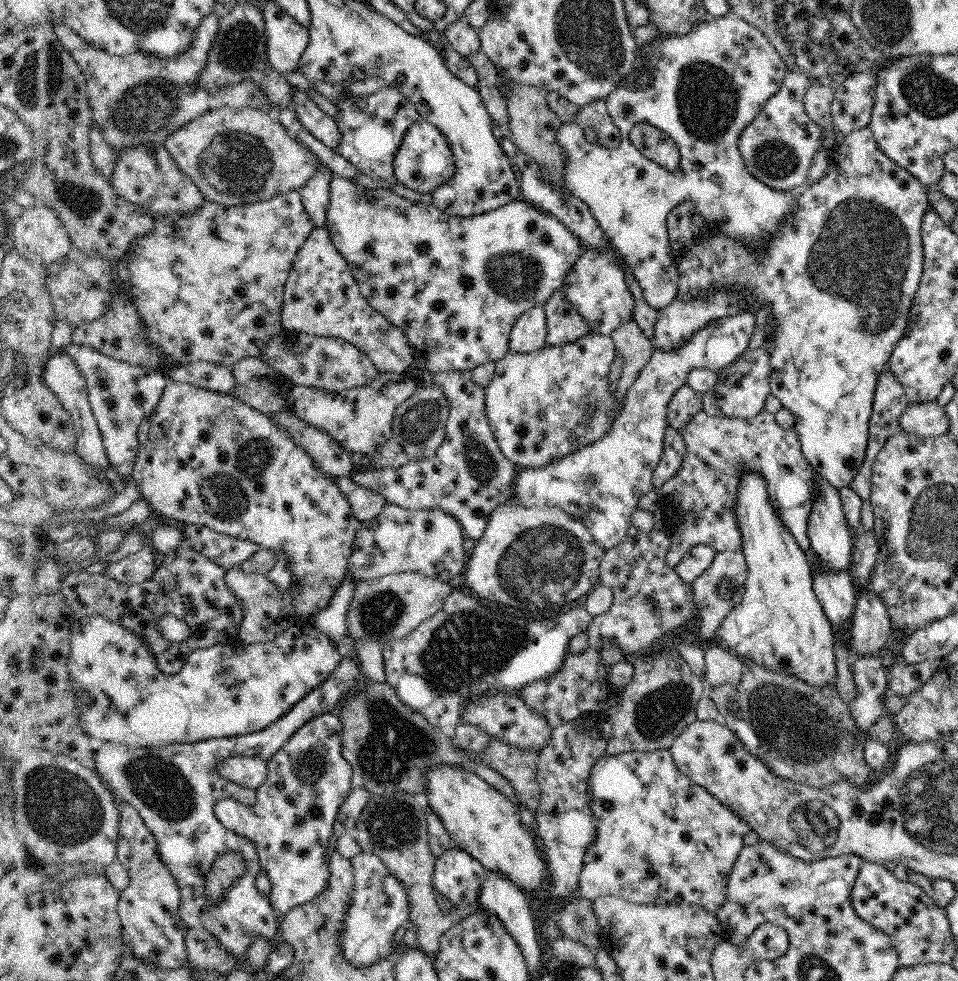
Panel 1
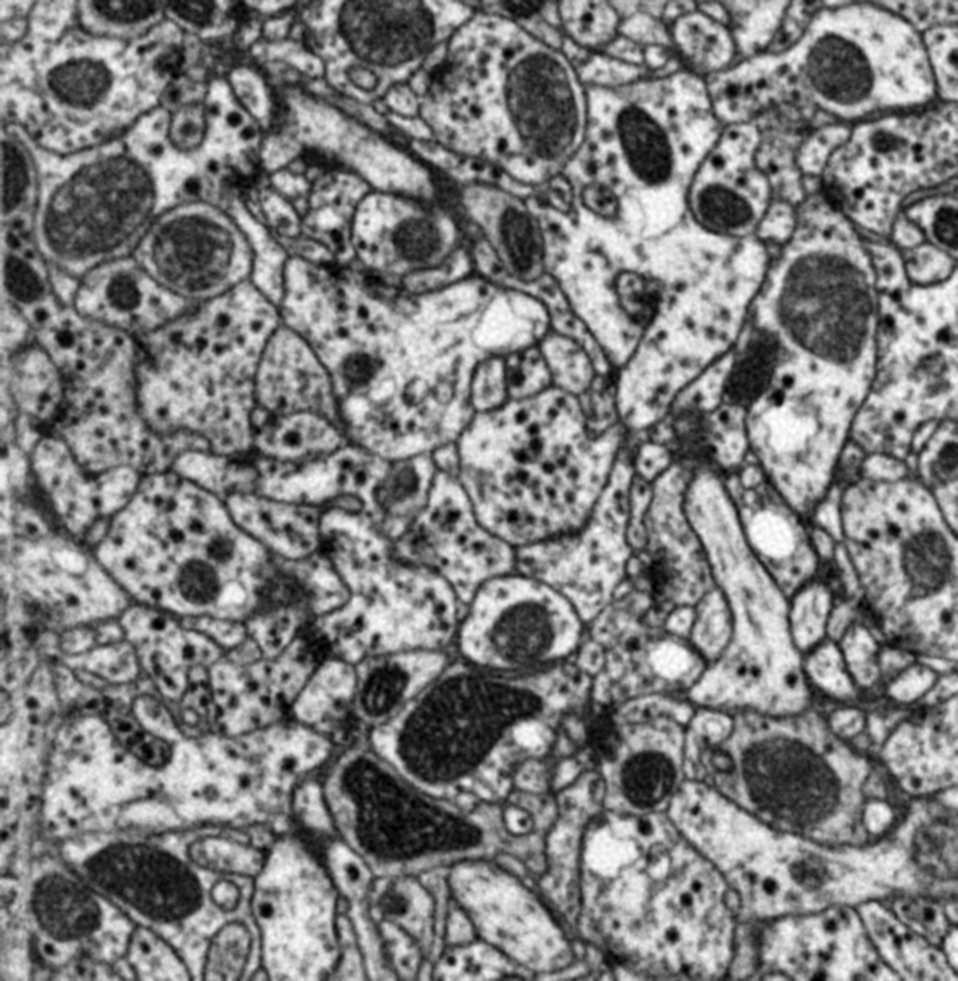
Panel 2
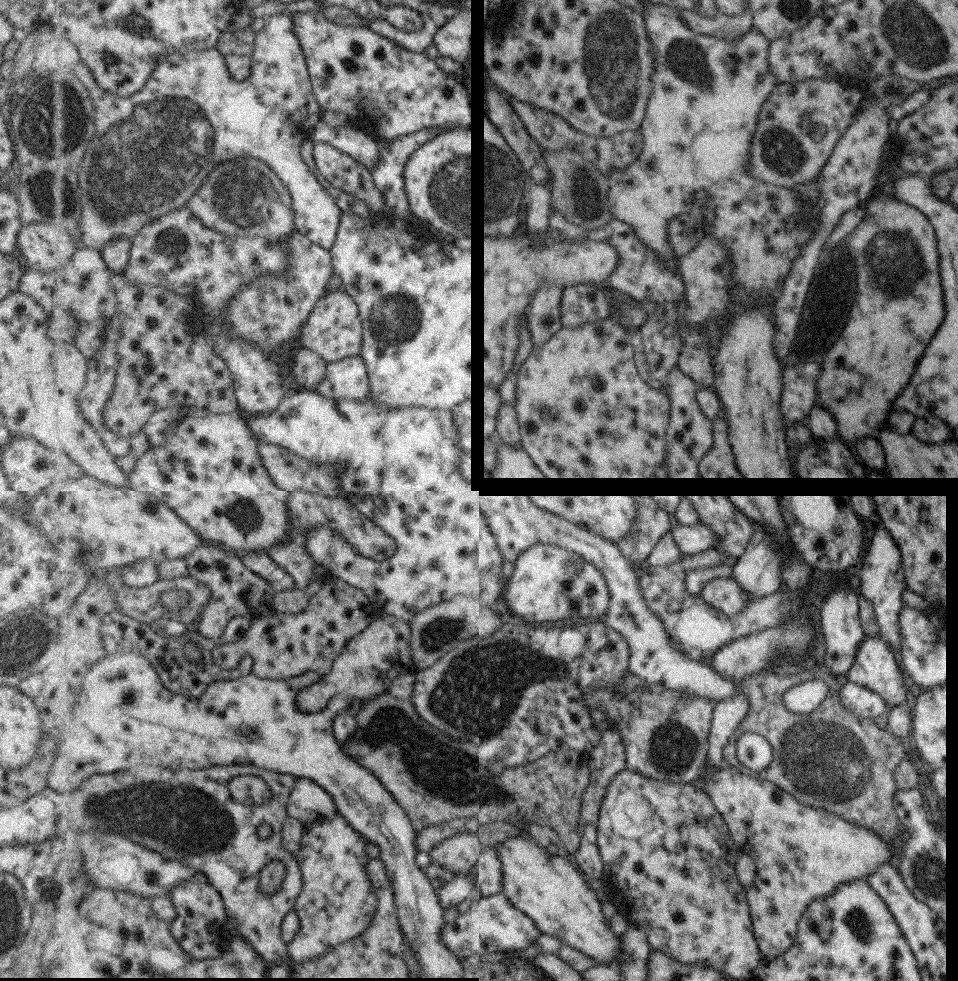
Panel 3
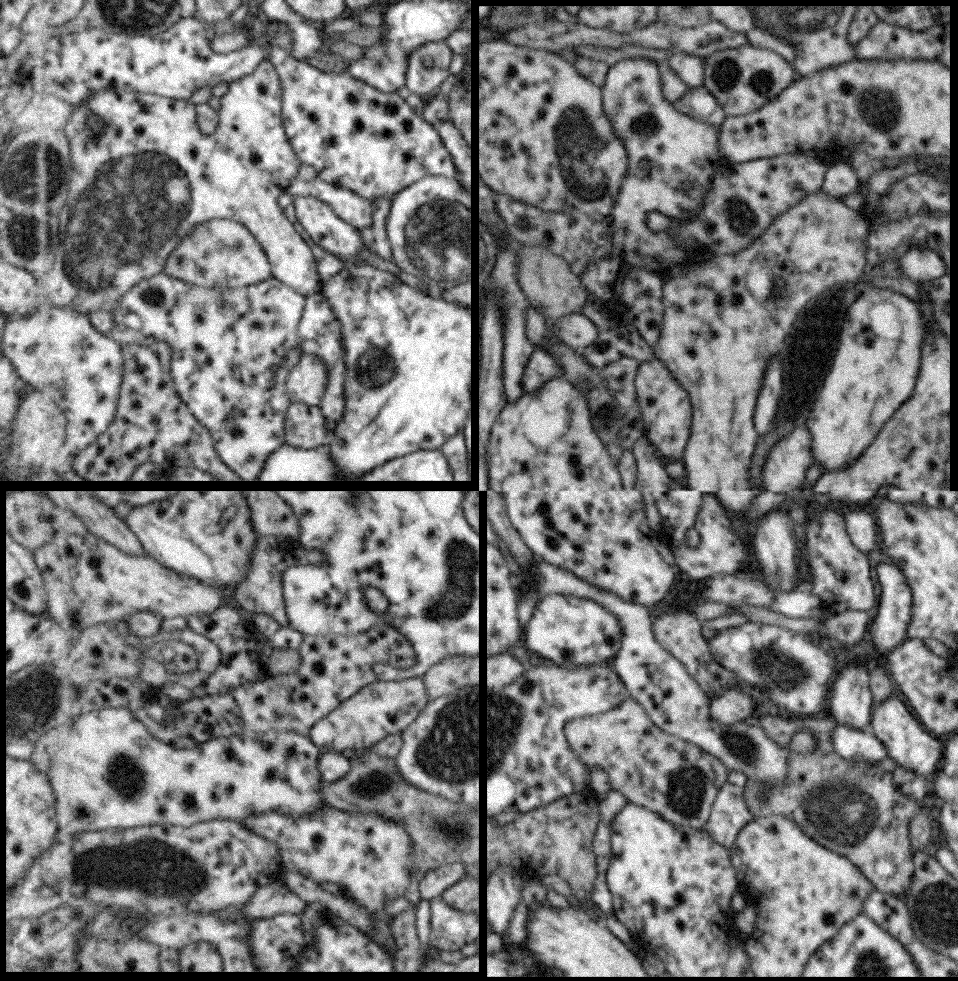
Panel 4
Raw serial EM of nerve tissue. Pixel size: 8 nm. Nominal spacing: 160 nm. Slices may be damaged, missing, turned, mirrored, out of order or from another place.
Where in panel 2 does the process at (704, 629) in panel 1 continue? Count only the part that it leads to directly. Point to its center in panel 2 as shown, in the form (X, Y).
(714, 629)

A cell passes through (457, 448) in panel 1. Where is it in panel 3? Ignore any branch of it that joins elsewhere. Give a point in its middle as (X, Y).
(518, 524)

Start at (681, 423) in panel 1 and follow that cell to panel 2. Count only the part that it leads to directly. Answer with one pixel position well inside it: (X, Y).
(653, 459)

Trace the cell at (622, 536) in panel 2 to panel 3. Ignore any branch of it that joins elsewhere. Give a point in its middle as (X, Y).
(653, 525)

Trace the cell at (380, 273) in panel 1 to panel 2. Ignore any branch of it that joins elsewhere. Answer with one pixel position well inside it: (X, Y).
(387, 350)

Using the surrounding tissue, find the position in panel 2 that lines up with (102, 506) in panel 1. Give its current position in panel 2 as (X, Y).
(86, 603)

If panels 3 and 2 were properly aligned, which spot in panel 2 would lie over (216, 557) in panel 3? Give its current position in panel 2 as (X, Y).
(165, 617)

